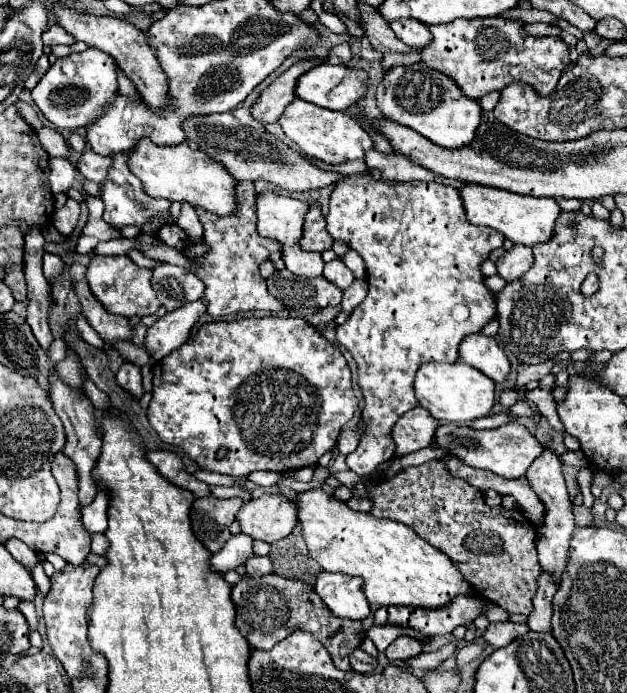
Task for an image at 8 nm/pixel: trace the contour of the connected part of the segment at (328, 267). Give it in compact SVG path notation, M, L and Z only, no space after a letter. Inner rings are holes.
M335 258L335 260L331 260L331 262L327 262L327 264L325 264L323 276L325 276L329 282L337 284L341 290L349 288L349 286L351 286L351 282L355 280L353 272L351 272L351 270L349 270L349 268L339 260L339 258Z

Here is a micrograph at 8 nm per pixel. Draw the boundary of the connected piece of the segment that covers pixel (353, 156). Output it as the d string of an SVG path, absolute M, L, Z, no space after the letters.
M295 98L283 110L283 114L277 122L283 128L285 136L301 148L301 152L305 152L307 156L313 156L313 158L317 158L325 164L341 164L341 162L347 162L347 160L363 160L365 152L369 148L373 148L373 142L367 136L367 132L351 116L345 116L345 114L347 112L335 112L335 110L319 108L319 106L313 106L311 102Z

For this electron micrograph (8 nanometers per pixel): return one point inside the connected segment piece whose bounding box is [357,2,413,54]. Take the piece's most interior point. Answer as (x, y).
(374, 27)

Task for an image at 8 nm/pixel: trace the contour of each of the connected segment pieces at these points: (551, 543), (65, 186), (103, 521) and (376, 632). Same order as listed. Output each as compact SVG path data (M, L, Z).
M545 448L543 454L529 466L525 478L529 480L531 490L537 494L537 498L543 502L545 506L545 522L543 528L537 532L537 552L539 552L539 562L543 570L549 570L555 576L555 582L561 582L561 570L565 570L565 562L567 562L567 552L569 552L569 540L571 534L575 530L575 522L573 522L573 504L569 500L569 492L561 474L561 462L555 454L553 448Z
M52 157L49 161L49 168L49 183L53 194L67 192L78 174L75 165L62 165L61 157Z
M99 490L93 504L83 510L83 526L89 534L105 534L107 530L107 510L109 510L109 494L105 490Z
M381 624L381 626L371 626L367 630L367 638L377 646L379 652L383 652L393 642L393 638L399 638L399 636L417 638L421 644L429 642L429 636L423 636L421 632L407 626L399 626L399 624Z

